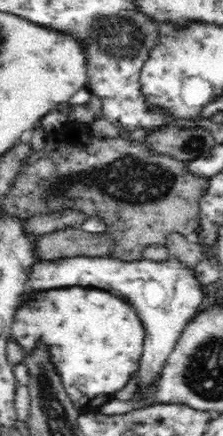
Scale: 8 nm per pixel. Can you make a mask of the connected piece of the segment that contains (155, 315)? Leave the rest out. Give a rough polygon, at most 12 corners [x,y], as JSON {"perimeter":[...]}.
{"perimeter":[[111,256],[35,260],[27,288],[114,293],[145,332],[135,398],[155,388],[204,298],[193,269]]}

